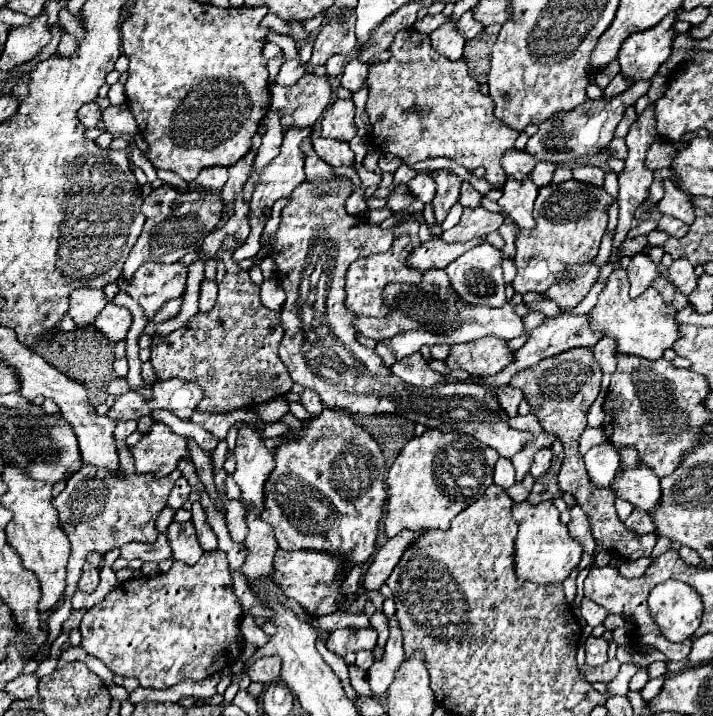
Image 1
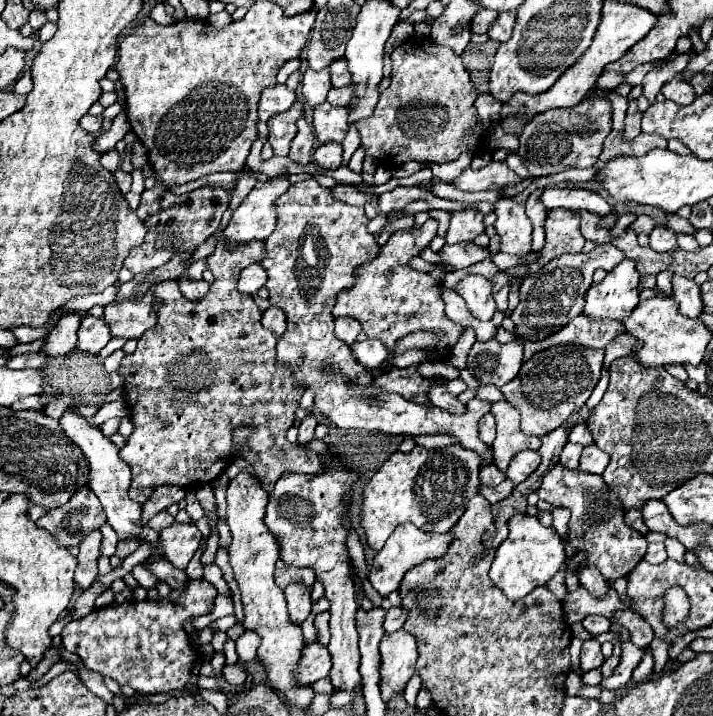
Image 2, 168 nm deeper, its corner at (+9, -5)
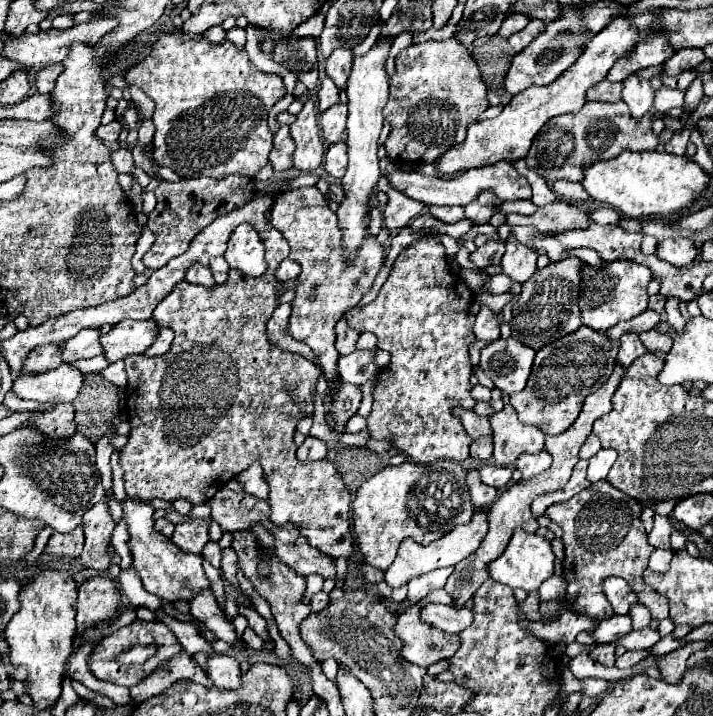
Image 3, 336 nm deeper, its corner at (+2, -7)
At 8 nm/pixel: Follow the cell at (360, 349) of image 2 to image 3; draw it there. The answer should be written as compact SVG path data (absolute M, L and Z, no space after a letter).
M354 351L350 355L340 357L338 371L342 381L350 381L354 385L366 383L374 373L376 365L372 361L372 351Z

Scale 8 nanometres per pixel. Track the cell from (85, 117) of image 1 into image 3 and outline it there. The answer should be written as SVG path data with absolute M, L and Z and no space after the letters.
M112 121L110 125L100 125L100 127L96 129L96 135L98 135L98 139L102 139L104 143L114 143L114 141L118 139L120 131L122 131L122 125L120 125L118 121Z

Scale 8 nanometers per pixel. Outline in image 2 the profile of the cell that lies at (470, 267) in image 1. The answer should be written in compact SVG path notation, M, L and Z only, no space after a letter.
M467 273L455 287L453 287L463 299L467 301L469 311L477 319L491 319L497 305L493 299L493 285L487 277L477 275L477 273Z

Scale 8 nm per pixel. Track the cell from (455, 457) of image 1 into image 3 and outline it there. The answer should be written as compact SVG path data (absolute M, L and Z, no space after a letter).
M406 461L398 467L386 467L368 481L364 481L352 501L352 531L356 535L354 545L362 555L362 561L384 571L392 565L398 553L398 545L406 537L416 539L420 545L428 545L450 533L454 527L468 523L474 513L474 505L466 487L466 473L468 471L456 461L436 461L434 465L416 465Z

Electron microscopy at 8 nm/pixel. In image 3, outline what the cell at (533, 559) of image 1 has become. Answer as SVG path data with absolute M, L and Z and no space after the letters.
M520 527L514 529L506 551L488 565L488 573L494 581L510 585L512 589L518 589L518 587L524 591L538 589L542 585L542 581L546 581L554 573L554 553L552 553L550 541L546 541L544 537L538 537L538 535L530 535L530 533L522 531Z

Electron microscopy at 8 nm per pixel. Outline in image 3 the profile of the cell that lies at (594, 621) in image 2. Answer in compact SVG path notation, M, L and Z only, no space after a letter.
M614 615L598 625L594 631L594 641L596 643L614 643L620 637L628 635L632 631L632 619L630 615Z

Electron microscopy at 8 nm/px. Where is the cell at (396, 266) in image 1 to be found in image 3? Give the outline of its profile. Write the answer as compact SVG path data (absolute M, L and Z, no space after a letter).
M422 237L422 239L414 241L410 247L406 247L406 249L402 251L402 255L394 261L394 267L392 267L392 271L390 271L386 283L382 285L378 297L376 297L372 303L368 303L366 307L354 307L354 309L350 309L350 311L344 315L344 317L348 319L348 325L350 325L352 329L356 329L358 333L364 333L364 331L374 333L376 339L378 339L376 347L390 353L390 363L388 363L388 367L380 369L380 371L378 371L378 377L376 377L374 405L372 405L372 413L370 413L368 419L366 419L366 423L368 423L368 433L370 433L372 439L386 439L386 441L390 441L396 449L400 449L404 455L408 455L408 457L410 457L414 463L418 463L418 465L430 465L430 463L434 463L434 461L438 461L438 459L452 459L452 461L462 463L462 461L468 457L468 447L470 447L472 439L470 439L470 435L462 429L462 421L460 421L458 417L454 417L452 409L454 409L454 407L462 407L462 409L472 411L474 405L476 405L476 399L470 395L470 391L472 391L472 385L470 385L472 363L470 363L470 357L468 357L468 343L476 341L476 337L474 337L474 333L472 333L474 315L470 313L470 307L472 307L472 289L468 289L468 287L460 281L458 273L452 273L448 261L446 261L444 245L442 245L438 239L434 239L434 237Z

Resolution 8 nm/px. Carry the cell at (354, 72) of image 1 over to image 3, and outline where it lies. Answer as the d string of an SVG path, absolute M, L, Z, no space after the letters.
M336 49L330 55L330 59L326 59L326 73L338 87L342 87L346 83L346 77L350 75L350 67L352 67L350 49Z

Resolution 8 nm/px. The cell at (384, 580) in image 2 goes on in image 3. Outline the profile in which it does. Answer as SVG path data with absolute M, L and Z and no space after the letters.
M488 507L476 509L474 517L472 517L472 521L468 525L458 525L454 531L446 533L444 537L440 537L438 541L434 541L434 543L430 543L426 547L420 545L420 543L416 543L416 541L412 541L412 539L404 539L400 543L400 549L398 549L398 555L396 555L394 563L384 571L386 583L392 589L398 589L398 587L406 585L414 577L420 577L420 575L430 573L430 571L440 569L440 567L452 567L452 565L460 563L462 559L466 559L468 555L472 555L480 547L480 543L482 543L482 539L486 535L486 529L488 529L486 515L488 515Z

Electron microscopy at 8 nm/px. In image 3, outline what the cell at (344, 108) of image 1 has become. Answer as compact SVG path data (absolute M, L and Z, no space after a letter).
M340 103L322 113L320 127L326 143L332 145L332 143L346 141L346 117L348 117L348 109L346 105L340 105Z

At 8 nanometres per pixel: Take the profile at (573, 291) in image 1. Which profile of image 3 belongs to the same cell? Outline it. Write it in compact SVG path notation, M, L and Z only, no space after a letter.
M576 257L550 263L544 269L538 269L524 285L522 293L514 303L514 317L510 321L512 327L512 339L524 343L526 347L532 347L534 351L542 349L550 341L556 341L572 331L576 331L580 321L580 309L576 305L578 301L578 285L580 285L580 269L584 263Z

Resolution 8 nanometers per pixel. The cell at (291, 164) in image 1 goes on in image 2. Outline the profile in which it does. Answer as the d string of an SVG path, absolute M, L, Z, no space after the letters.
M277 175L267 181L259 181L253 191L243 199L233 213L223 235L231 243L267 239L277 223L277 199L291 187L289 175Z

